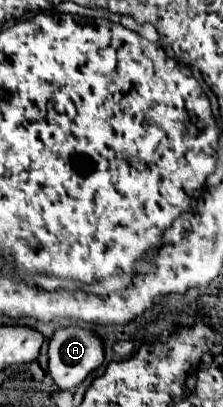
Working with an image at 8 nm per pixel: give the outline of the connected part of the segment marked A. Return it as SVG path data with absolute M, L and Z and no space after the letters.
M62 327L50 339L48 357L50 357L48 365L50 365L50 375L54 379L54 385L60 391L68 391L68 389L76 389L88 377L88 373L92 373L96 367L102 365L104 349L102 349L102 341L94 333L80 327Z

